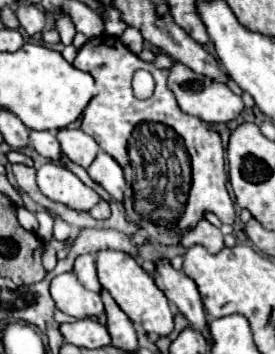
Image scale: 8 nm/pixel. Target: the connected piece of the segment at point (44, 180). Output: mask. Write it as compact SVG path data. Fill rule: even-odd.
M44 163L38 173L36 173L36 183L40 187L40 191L50 197L52 201L64 203L72 209L80 209L80 211L90 211L102 197L86 187L72 171L68 171L66 167L58 165L58 163Z

